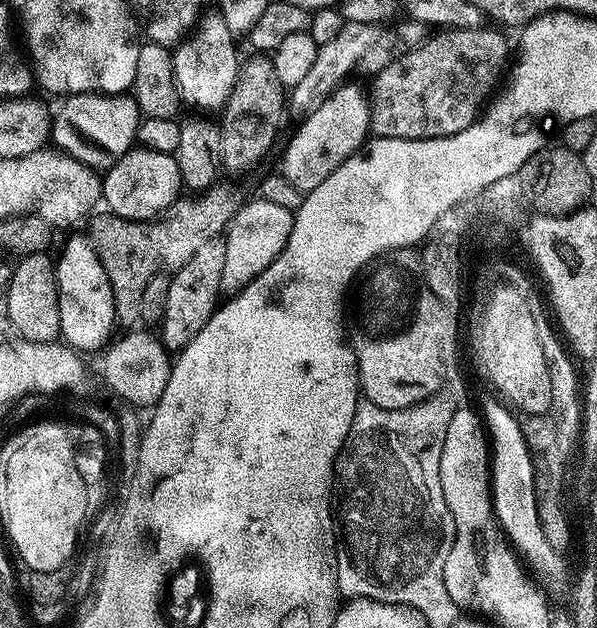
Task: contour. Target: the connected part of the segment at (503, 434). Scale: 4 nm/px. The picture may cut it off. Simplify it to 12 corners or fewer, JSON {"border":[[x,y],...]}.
{"border":[[502,403],[481,417],[491,496],[516,554],[551,595],[569,585],[545,539],[534,463],[519,418]]}

